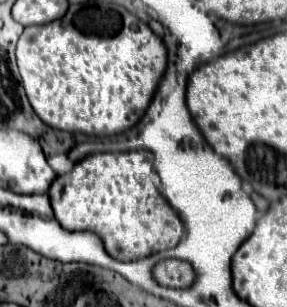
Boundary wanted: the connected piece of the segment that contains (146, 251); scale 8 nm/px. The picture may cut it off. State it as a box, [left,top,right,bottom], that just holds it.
[48,150,184,260]

